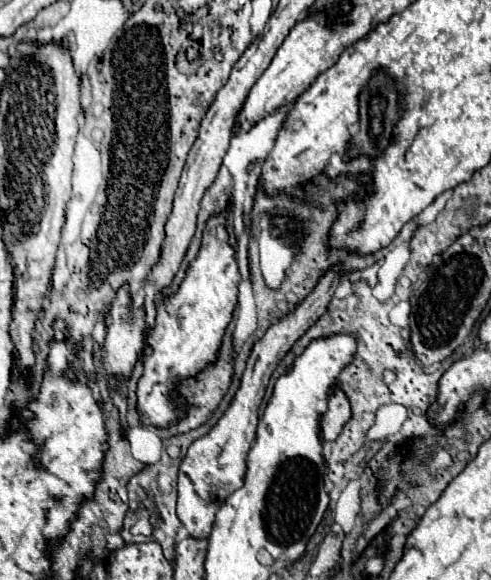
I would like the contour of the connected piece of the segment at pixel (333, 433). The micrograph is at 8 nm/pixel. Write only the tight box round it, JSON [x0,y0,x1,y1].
[319,391,351,441]

